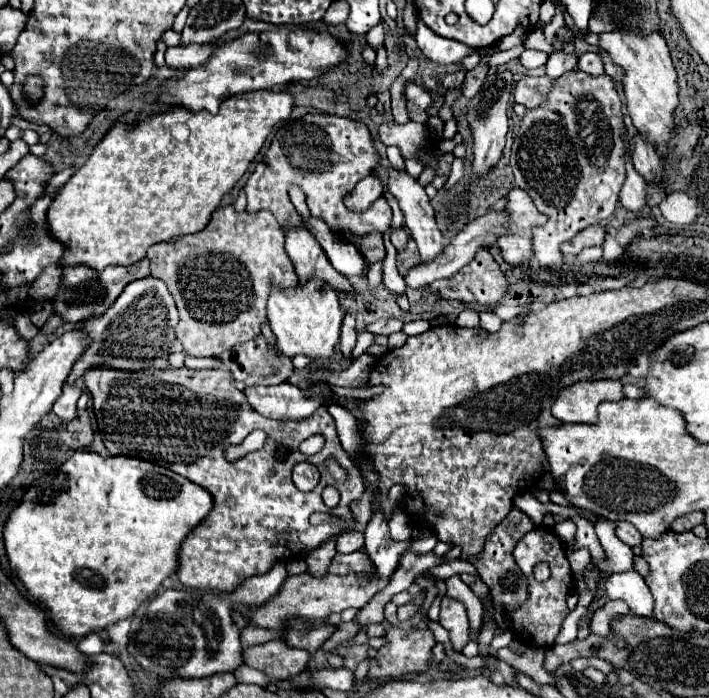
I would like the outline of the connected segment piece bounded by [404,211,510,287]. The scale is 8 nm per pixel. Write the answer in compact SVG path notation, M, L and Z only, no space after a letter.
M490 211L482 217L478 217L476 221L472 221L468 227L464 227L444 249L444 253L440 255L440 261L432 261L432 263L420 263L416 267L412 267L408 271L406 285L410 287L426 287L428 283L436 281L436 279L444 279L444 277L452 277L456 271L460 271L460 267L468 265L478 251L482 249L490 249L502 235L508 233L508 223L510 223L510 213L506 211Z

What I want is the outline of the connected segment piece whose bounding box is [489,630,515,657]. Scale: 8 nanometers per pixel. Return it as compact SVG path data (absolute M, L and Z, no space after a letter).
M505 630L498 635L496 634L489 646L490 655L496 657L497 651L501 648L508 647L514 638L514 633L510 630Z

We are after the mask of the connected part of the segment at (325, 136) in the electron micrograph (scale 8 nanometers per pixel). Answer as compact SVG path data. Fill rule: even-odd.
M310 113L294 123L290 121L282 125L276 133L266 157L256 165L256 171L244 185L244 193L248 197L246 211L258 213L266 209L272 211L282 227L284 223L300 227L306 219L296 211L288 193L288 189L296 185L306 195L310 215L324 221L340 239L352 241L362 239L372 231L384 233L392 219L358 219L356 213L344 207L344 197L356 187L358 181L372 175L378 163L380 155L374 149L374 139L366 125L348 117Z

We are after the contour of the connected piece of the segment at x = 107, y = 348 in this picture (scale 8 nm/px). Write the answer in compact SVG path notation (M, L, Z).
M144 277L132 281L124 287L118 299L108 307L106 313L88 317L76 323L78 331L88 335L86 351L76 359L72 371L66 379L68 385L76 385L86 371L96 367L110 367L120 371L140 371L148 367L166 369L170 347L176 341L176 325L178 325L178 309L174 297L170 295L164 281L156 277Z

